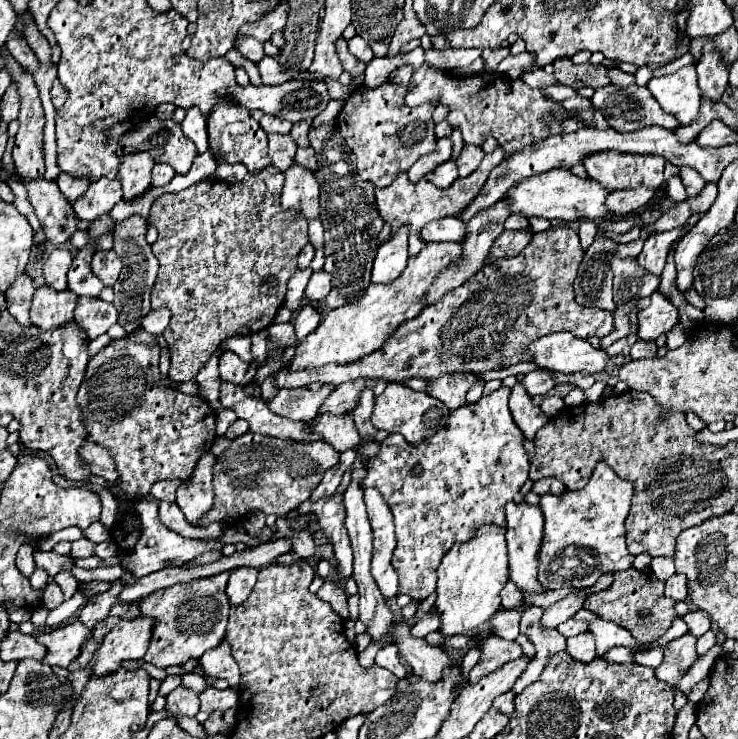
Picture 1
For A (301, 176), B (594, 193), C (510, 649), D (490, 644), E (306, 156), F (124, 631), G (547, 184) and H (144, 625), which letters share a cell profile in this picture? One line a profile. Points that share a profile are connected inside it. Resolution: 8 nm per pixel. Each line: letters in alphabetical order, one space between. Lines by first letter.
A
B G
C D
E
F H

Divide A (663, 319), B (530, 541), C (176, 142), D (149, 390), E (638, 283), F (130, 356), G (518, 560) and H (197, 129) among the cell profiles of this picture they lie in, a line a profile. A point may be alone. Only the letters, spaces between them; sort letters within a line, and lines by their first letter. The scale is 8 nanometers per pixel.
A
B G
C
D F
E
H

